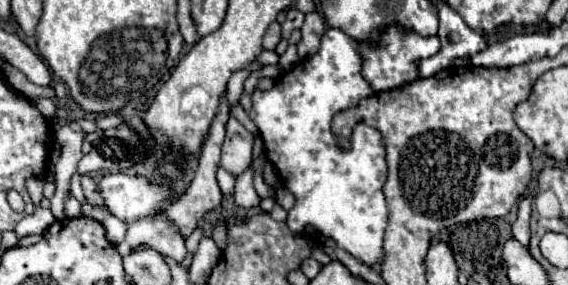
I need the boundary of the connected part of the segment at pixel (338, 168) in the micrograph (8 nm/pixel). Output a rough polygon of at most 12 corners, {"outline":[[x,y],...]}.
{"outline":[[355,40],[253,92],[249,116],[313,228],[373,268],[389,218],[383,134],[331,120],[375,94]]}

